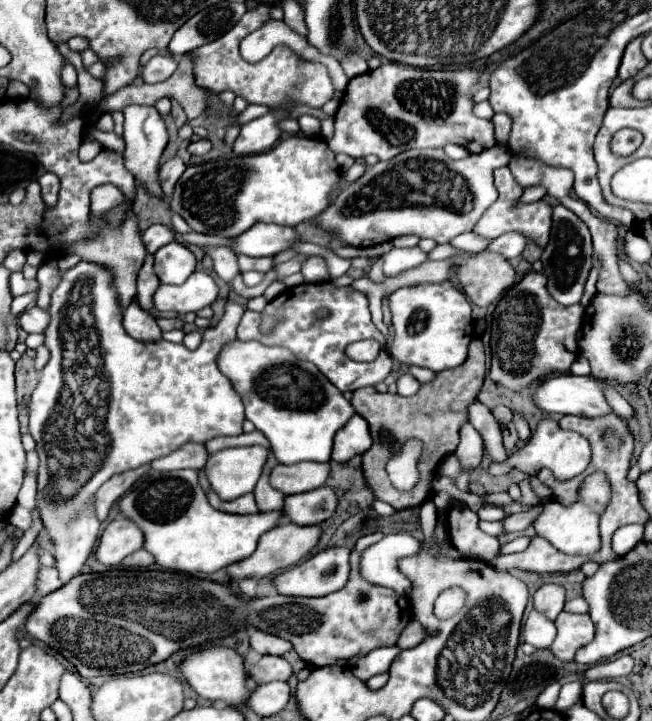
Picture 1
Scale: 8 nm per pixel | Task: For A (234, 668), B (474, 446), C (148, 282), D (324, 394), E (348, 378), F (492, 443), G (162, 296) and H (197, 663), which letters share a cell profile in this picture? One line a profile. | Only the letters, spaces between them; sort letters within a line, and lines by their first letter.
A H
B
C
D
E
F
G

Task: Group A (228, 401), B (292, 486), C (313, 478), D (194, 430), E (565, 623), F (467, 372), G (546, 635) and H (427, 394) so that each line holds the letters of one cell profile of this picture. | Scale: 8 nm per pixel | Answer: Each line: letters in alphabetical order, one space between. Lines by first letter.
A D
B C
E
F H
G

